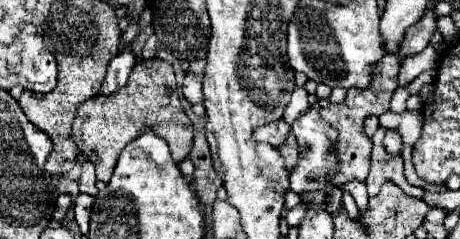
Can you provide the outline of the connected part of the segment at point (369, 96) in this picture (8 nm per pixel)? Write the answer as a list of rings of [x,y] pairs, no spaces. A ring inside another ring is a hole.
[[[386,54],[378,66],[374,68],[372,82],[368,88],[350,88],[348,96],[342,104],[334,104],[328,108],[320,108],[320,116],[324,122],[328,122],[332,128],[338,130],[338,142],[336,142],[336,160],[338,170],[334,174],[328,174],[330,184],[342,188],[350,180],[364,180],[370,170],[370,152],[372,152],[372,138],[364,132],[364,118],[372,112],[386,112],[390,106],[390,98],[398,86],[398,70],[400,70],[400,58],[394,54]]]

